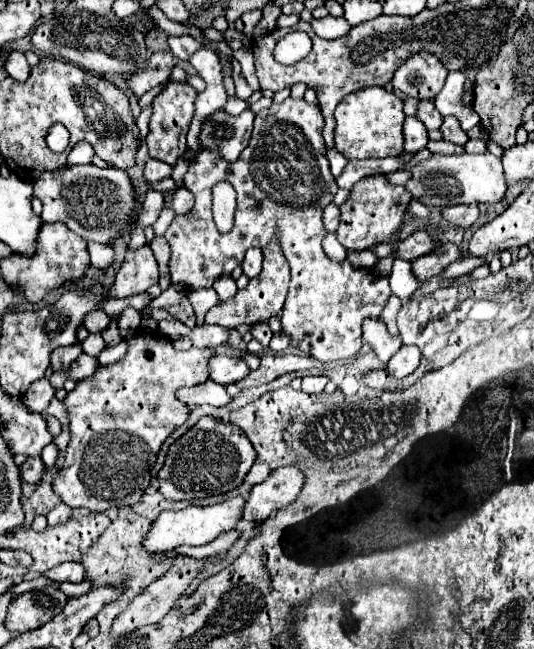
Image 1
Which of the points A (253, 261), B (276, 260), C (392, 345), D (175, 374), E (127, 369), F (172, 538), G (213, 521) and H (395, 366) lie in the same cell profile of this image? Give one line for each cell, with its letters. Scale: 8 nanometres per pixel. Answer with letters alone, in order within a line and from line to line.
A
B
C
D E
F G
H

